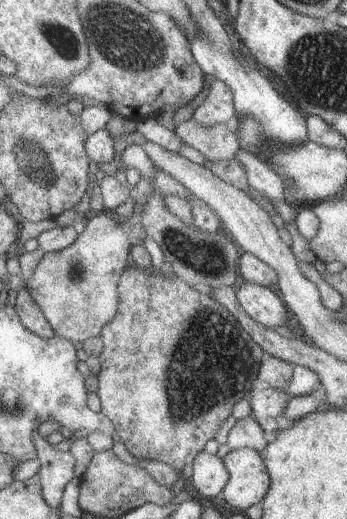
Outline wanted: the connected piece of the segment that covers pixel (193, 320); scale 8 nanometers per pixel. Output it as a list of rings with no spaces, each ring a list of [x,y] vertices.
[[[129,265],[127,269],[123,270],[117,292],[119,299],[118,312],[108,324],[104,324],[102,333],[99,335],[103,343],[103,350],[99,357],[102,366],[97,375],[97,395],[100,397],[100,404],[102,405],[101,414],[112,420],[116,430],[116,439],[124,444],[124,447],[132,456],[143,460],[158,460],[158,462],[168,464],[174,471],[182,471],[184,466],[192,465],[194,458],[204,451],[206,443],[214,439],[220,424],[232,415],[232,406],[240,402],[249,391],[253,390],[253,382],[258,377],[260,364],[262,363],[263,351],[224,306],[215,302],[209,295],[196,292],[193,287],[184,283],[180,278],[170,279],[154,267],[144,269]]]

